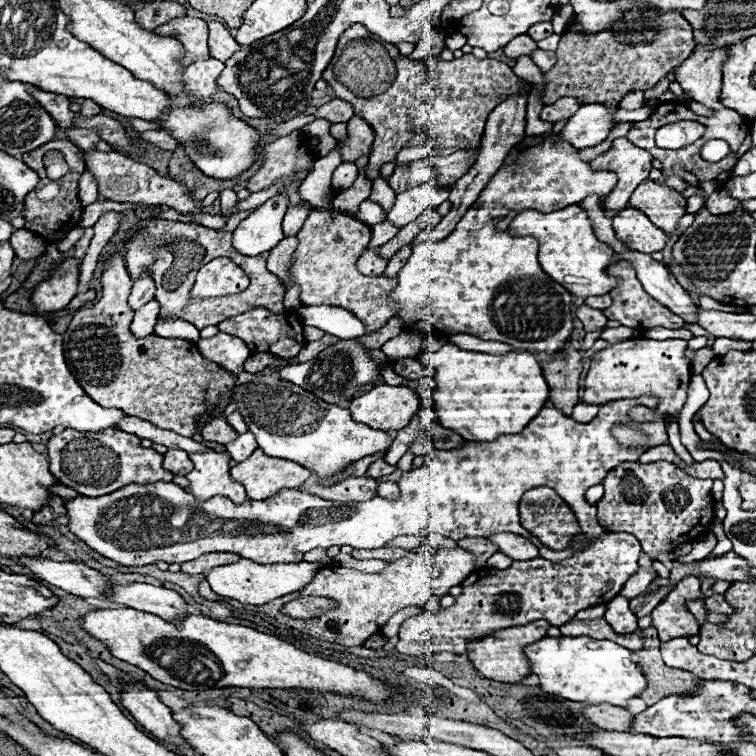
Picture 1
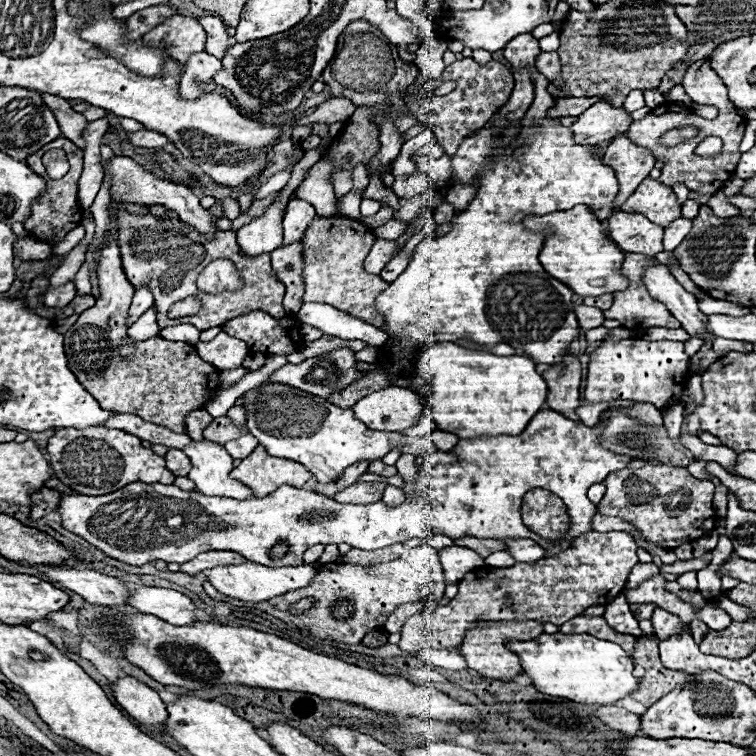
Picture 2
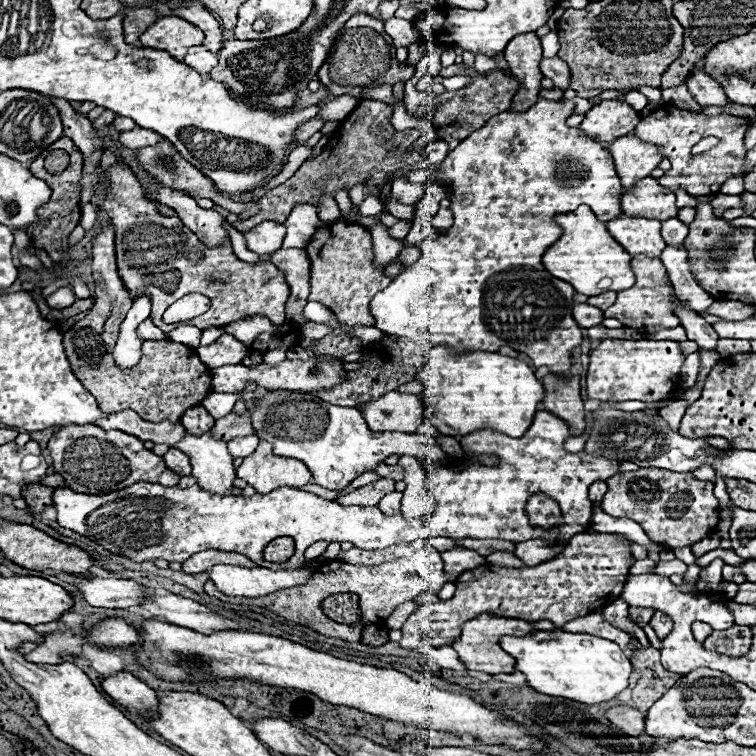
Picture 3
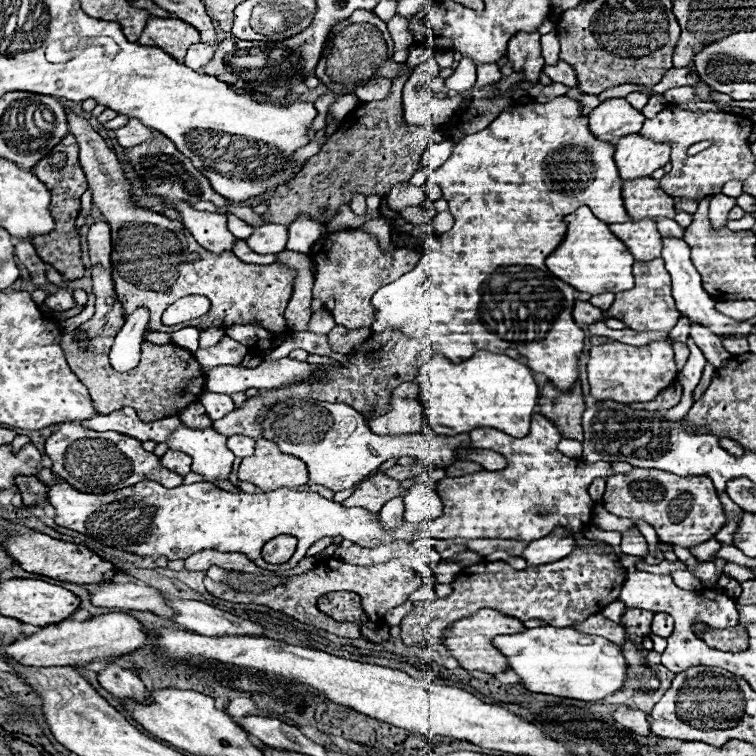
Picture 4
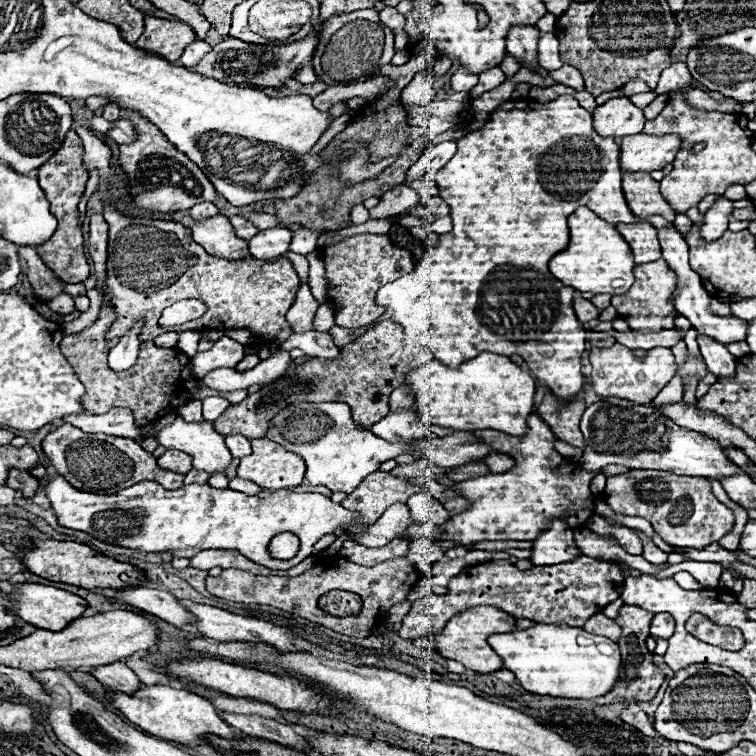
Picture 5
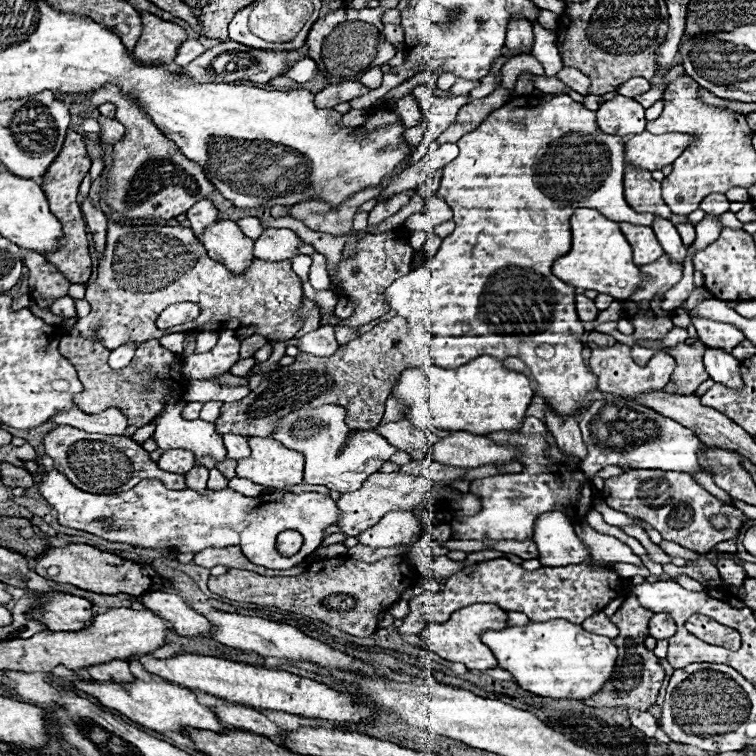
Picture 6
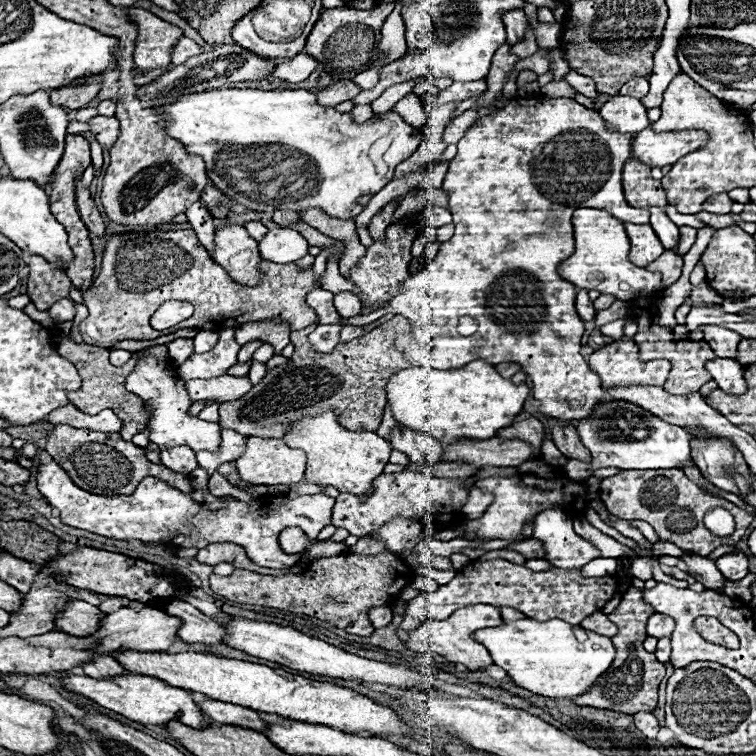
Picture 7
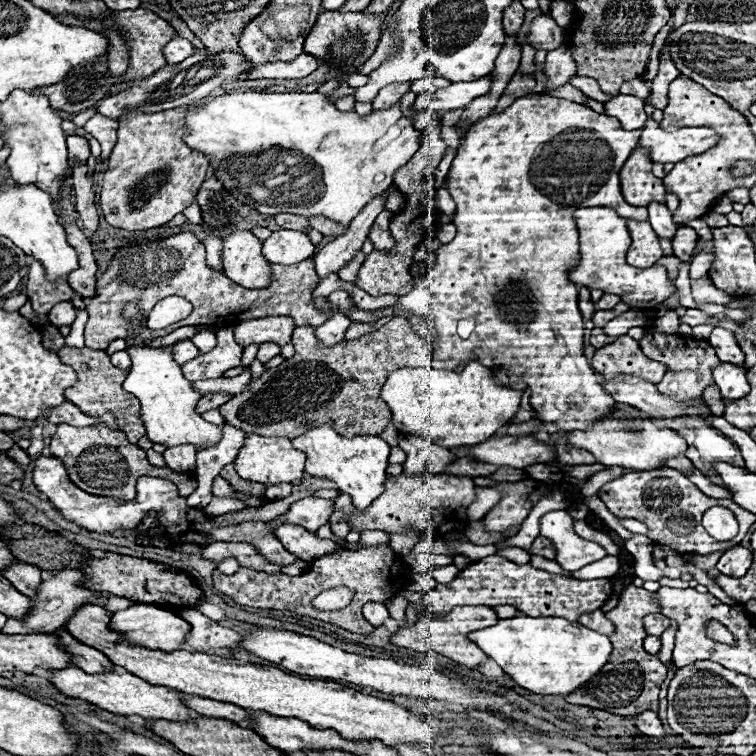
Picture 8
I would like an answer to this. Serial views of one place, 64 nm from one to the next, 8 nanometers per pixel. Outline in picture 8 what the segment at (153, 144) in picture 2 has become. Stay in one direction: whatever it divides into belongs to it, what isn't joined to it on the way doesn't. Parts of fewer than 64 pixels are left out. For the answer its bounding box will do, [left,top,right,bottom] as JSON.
[84,112,118,162]

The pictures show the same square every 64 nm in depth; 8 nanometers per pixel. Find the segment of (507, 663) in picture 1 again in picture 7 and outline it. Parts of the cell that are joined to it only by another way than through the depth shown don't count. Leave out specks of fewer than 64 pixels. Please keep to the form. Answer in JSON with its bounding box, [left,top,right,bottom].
[402,604,502,670]

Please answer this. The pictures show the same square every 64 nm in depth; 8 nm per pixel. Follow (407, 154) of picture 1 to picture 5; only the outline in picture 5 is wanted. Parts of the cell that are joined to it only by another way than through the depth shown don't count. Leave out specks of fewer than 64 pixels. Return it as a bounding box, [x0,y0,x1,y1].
[406,142,456,182]

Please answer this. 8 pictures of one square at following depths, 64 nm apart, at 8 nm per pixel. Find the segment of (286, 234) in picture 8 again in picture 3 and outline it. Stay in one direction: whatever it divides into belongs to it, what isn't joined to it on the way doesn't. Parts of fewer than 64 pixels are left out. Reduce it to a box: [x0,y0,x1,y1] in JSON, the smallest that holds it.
[244,220,286,254]

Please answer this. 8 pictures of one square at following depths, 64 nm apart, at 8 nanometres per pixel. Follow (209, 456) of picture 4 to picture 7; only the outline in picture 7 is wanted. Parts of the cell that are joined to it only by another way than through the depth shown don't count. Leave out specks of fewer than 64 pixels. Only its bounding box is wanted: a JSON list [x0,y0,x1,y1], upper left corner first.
[126,356,222,452]

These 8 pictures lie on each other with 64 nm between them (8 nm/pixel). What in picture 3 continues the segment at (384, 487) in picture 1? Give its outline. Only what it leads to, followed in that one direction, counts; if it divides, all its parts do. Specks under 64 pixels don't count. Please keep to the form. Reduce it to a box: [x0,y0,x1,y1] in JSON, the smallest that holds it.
[378,492,402,516]

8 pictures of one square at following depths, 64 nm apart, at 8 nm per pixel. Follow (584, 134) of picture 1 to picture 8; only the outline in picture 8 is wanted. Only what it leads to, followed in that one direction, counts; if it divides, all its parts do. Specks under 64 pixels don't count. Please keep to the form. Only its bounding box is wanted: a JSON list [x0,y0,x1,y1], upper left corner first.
[604,94,646,130]

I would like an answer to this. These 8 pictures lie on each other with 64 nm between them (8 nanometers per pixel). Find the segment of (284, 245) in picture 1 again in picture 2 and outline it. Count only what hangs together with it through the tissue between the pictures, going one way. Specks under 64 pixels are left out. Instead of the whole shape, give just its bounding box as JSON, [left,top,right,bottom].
[270,242,304,316]

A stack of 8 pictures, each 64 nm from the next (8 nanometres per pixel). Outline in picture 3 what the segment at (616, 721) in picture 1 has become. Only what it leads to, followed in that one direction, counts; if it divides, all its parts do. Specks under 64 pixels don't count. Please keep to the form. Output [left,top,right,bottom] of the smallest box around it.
[606,706,646,736]

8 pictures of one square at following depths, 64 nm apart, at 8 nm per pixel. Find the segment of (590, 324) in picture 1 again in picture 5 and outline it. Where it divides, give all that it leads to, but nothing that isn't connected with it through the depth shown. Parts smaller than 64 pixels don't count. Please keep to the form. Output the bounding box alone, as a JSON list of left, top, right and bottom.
[574,298,600,322]

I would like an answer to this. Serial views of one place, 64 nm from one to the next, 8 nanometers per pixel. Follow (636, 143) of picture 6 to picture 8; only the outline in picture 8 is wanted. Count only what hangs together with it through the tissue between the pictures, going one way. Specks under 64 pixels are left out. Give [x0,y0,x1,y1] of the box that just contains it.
[640,120,720,162]

